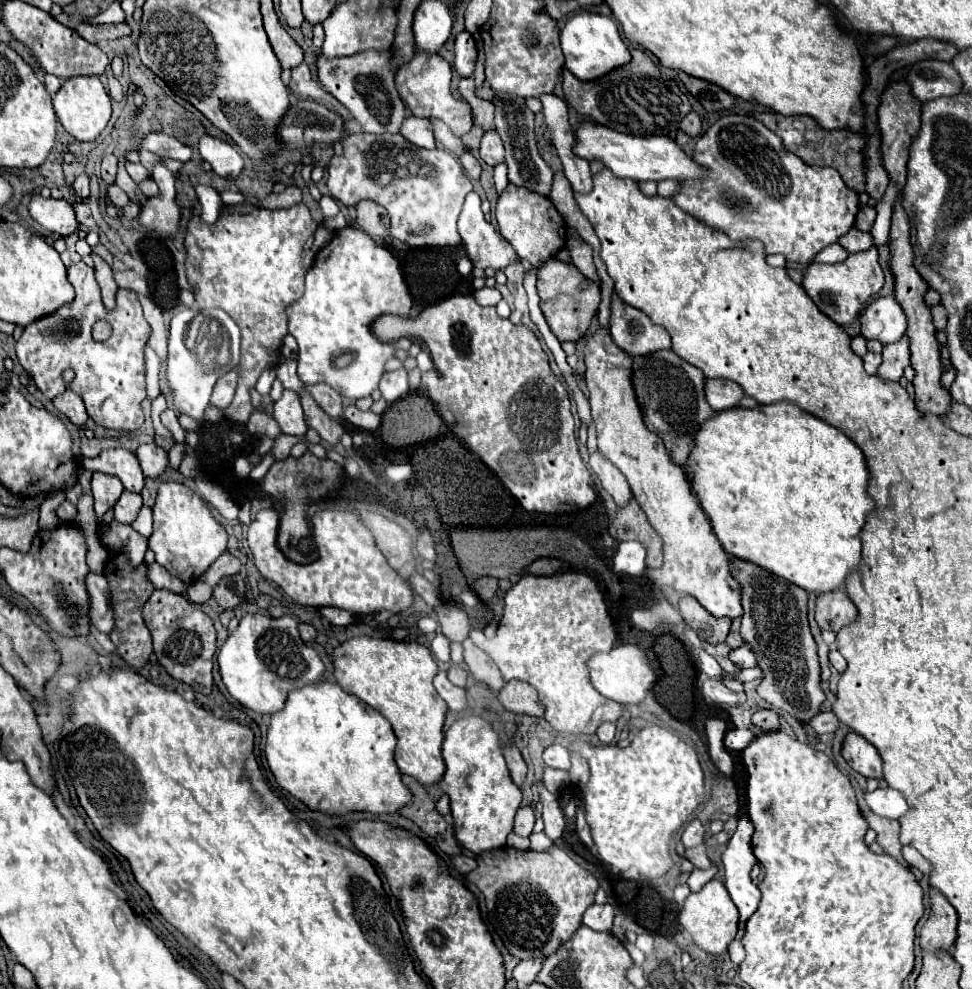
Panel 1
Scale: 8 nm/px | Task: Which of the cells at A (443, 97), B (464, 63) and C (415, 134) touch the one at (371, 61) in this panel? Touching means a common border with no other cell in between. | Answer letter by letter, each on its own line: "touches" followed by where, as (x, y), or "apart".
A: touches (398, 94)
B: apart
C: touches (402, 122)

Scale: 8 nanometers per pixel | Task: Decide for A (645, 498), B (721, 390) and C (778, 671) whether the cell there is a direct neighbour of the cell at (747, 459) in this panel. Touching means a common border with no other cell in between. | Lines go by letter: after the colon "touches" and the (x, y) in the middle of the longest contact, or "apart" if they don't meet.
A: touches (711, 526)
B: touches (727, 408)
C: touches (771, 572)

